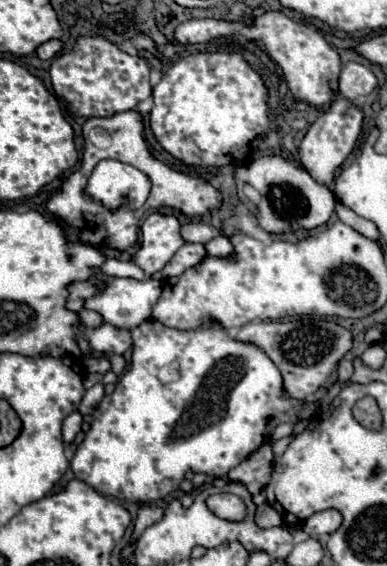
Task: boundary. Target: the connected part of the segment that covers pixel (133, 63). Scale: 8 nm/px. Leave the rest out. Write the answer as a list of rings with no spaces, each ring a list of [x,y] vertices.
[[[83,36],[75,48],[53,60],[49,68],[51,86],[65,106],[83,118],[105,118],[117,112],[133,110],[141,100],[151,96],[149,66],[143,58],[121,52],[103,36]]]

